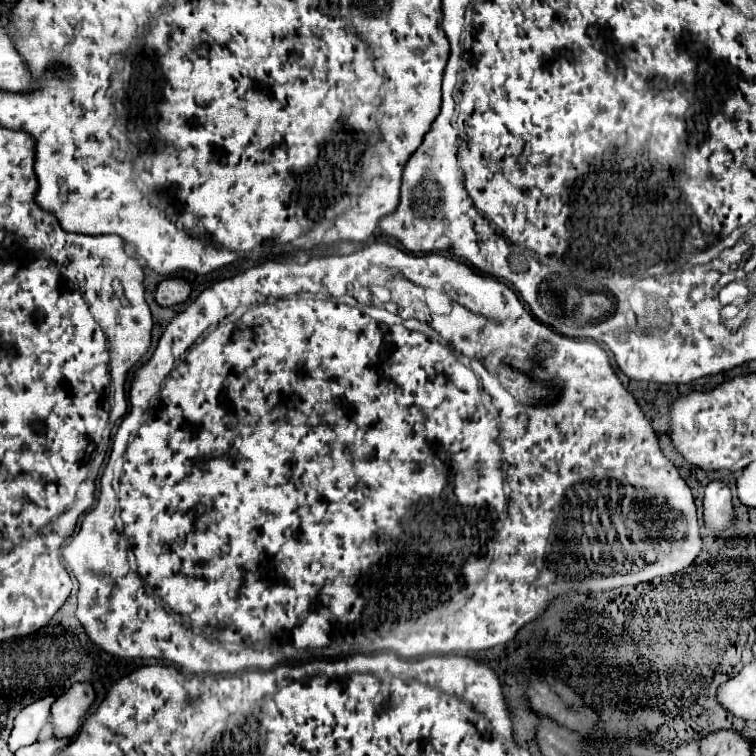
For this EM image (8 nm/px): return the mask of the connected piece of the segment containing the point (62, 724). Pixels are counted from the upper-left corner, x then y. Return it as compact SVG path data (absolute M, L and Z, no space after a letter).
M88 682L72 684L70 690L58 696L50 708L50 720L56 738L70 738L78 732L88 708L94 702L94 690Z

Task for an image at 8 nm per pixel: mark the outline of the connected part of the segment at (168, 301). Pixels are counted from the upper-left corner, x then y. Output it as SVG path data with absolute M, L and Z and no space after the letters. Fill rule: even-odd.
M166 278L156 288L156 302L164 308L186 302L188 296L190 296L190 284L182 278Z

